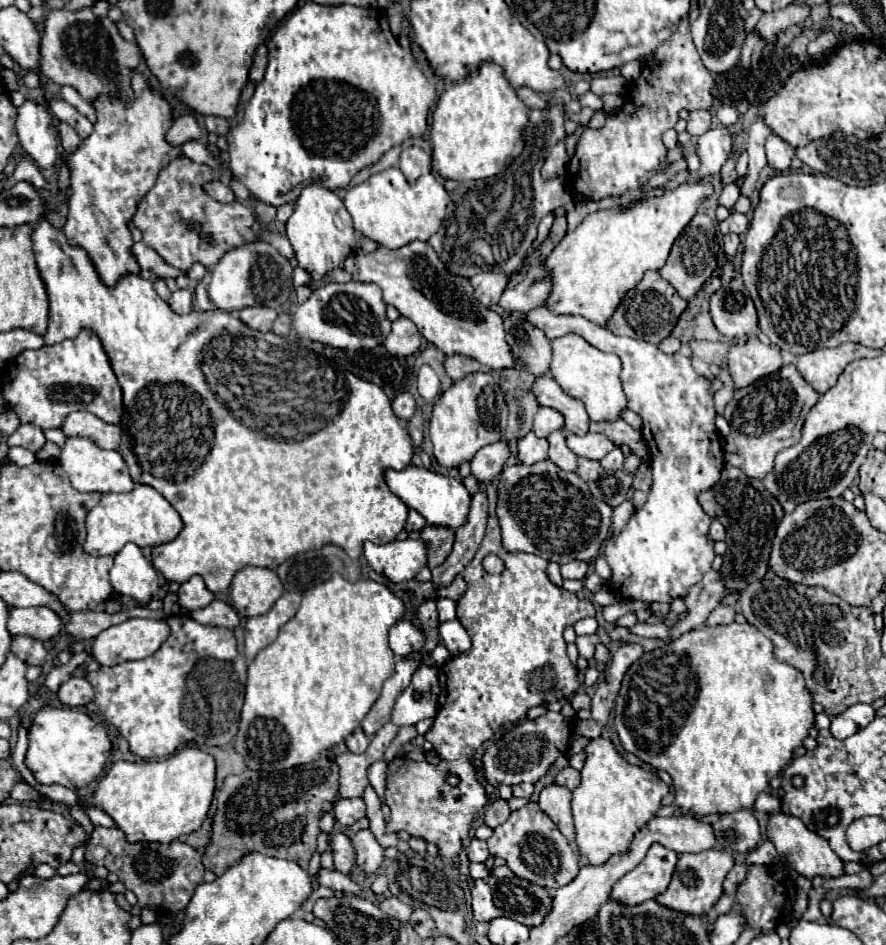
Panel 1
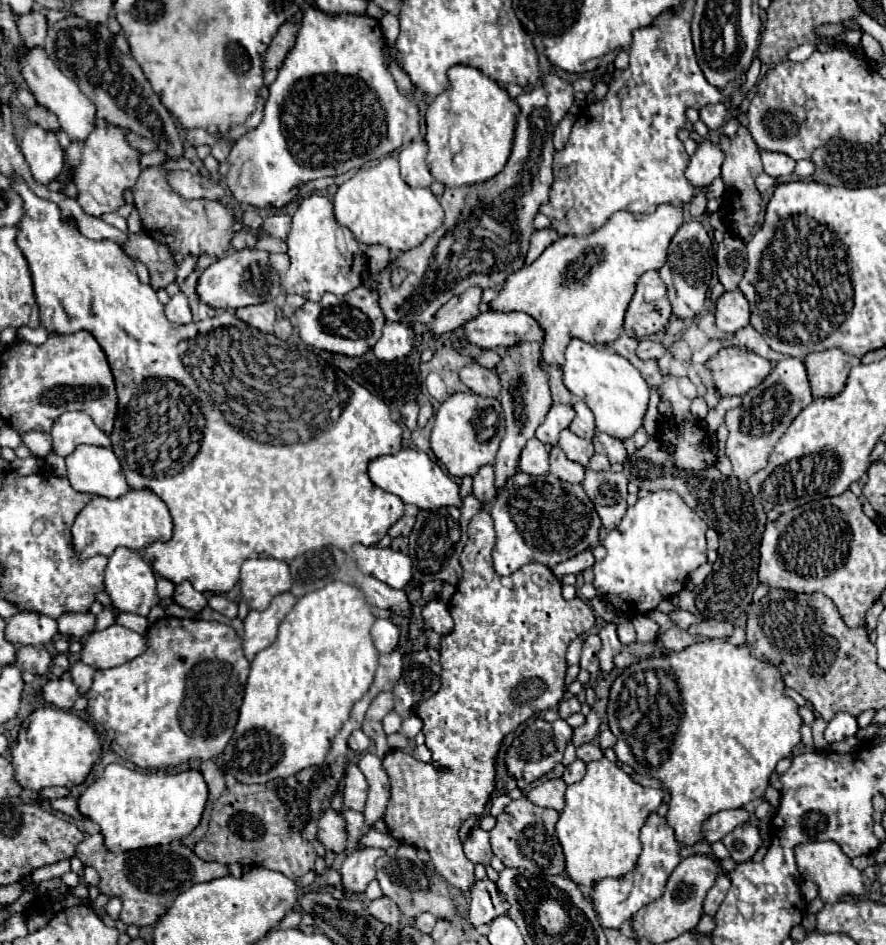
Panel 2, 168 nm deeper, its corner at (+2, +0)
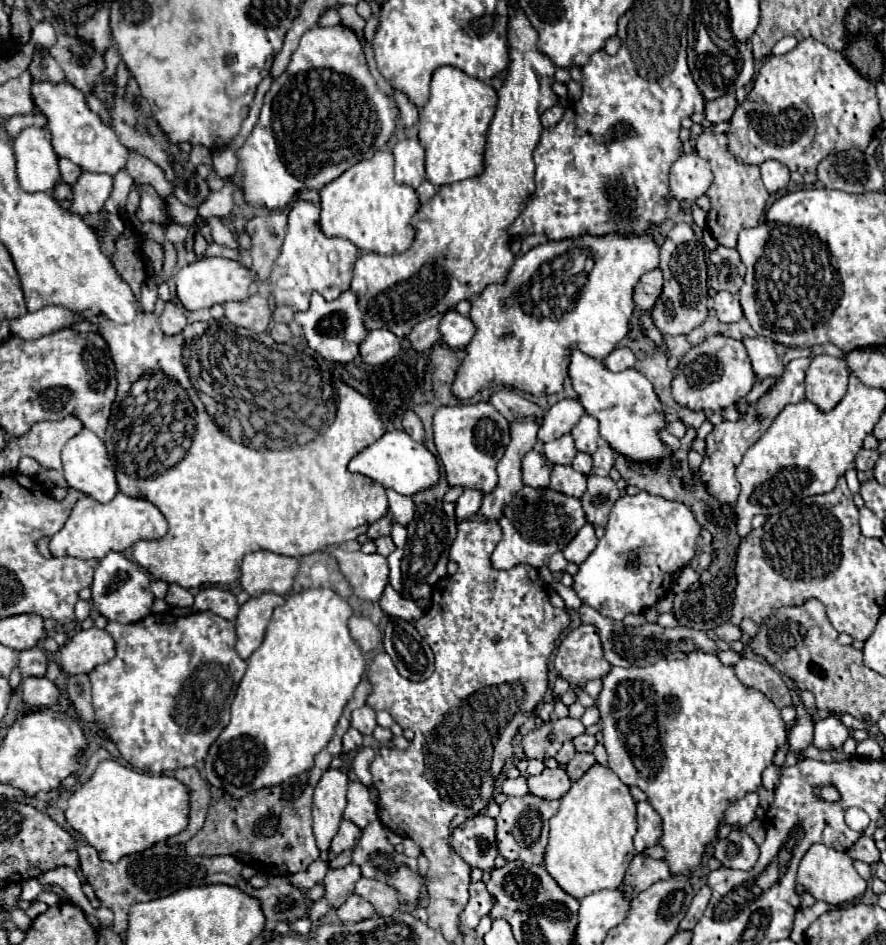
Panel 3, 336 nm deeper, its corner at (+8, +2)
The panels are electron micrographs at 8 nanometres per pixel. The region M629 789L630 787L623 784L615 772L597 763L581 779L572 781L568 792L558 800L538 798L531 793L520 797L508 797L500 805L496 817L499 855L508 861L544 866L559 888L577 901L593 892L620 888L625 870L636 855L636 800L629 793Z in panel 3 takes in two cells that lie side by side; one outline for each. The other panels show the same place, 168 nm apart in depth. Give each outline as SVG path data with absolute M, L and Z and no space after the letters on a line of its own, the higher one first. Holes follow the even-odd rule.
M597 763L581 779L572 781L568 792L560 798L556 814L549 820L548 844L544 848L542 866L559 888L577 901L593 892L615 890L623 883L625 870L636 855L636 800L629 793L629 789L615 772Z
M527 793L525 796L508 797L500 805L496 817L496 837L499 855L508 861L521 861L542 865L544 848L548 844L549 820L560 806L560 799L543 799Z

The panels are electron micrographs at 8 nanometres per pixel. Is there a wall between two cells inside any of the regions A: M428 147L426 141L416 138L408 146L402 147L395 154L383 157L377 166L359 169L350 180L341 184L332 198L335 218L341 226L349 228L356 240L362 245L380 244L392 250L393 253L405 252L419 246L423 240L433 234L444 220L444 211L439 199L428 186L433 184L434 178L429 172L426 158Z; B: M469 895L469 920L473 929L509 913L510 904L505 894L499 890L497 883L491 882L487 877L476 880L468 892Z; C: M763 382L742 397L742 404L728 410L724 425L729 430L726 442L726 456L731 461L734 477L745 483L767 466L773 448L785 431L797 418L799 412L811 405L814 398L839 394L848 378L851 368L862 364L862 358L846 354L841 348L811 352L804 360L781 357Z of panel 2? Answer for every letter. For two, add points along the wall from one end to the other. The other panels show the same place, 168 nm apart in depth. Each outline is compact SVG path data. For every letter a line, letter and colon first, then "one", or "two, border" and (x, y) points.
A: two, border (396, 155), (400, 177), (411, 187), (428, 187)
B: one
C: two, border (802, 360), (811, 394), (814, 397)

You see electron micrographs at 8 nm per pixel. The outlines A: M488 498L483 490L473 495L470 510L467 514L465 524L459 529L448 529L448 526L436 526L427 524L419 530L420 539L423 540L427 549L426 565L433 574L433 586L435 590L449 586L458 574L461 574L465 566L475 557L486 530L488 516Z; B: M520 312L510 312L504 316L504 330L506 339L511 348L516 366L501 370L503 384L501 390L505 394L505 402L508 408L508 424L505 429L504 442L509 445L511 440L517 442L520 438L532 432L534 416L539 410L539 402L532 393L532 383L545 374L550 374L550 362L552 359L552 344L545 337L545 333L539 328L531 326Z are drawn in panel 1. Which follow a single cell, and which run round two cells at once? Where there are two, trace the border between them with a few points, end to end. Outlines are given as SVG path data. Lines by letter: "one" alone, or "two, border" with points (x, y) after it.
A: two, border (456, 529), (452, 549), (445, 561), (430, 569)
B: one

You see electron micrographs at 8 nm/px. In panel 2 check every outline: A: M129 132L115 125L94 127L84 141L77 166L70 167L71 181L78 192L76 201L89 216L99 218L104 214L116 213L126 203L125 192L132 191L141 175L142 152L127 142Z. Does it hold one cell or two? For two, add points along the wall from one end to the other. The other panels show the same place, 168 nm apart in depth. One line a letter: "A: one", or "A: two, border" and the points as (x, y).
A: one

